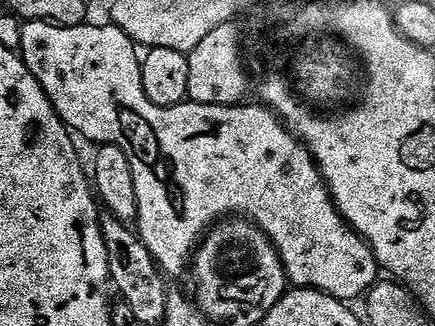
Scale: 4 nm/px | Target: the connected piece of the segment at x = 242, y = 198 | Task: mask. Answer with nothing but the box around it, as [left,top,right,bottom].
[19,20,381,303]

